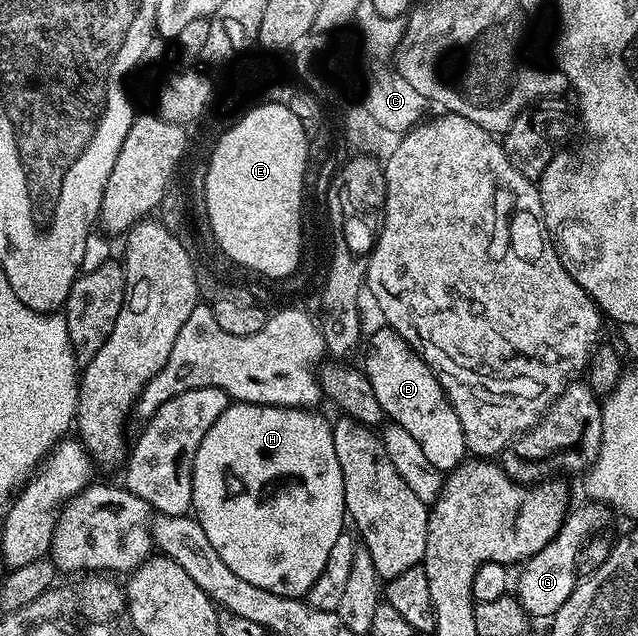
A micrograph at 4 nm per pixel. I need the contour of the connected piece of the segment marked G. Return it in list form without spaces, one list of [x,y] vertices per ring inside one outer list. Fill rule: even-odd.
[[[586,504],[590,506],[575,505],[567,513],[566,519],[562,521],[560,532],[540,552],[536,552],[521,567],[522,575],[516,578],[516,597],[518,603],[524,607],[531,619],[546,618],[553,619],[556,613],[572,596],[574,587],[580,581],[578,574],[578,558],[583,557],[584,547],[606,526],[611,511],[602,504]],[[578,506],[578,507],[577,507]],[[610,513],[610,514],[609,514]],[[518,586],[518,590],[517,590]]]

